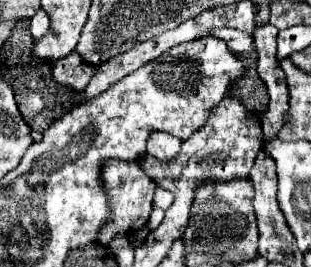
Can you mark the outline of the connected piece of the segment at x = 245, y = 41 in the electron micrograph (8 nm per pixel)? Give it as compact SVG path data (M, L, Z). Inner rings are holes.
M219 29L219 33L213 33L217 37L223 37L233 53L249 53L255 51L255 37L237 29Z

